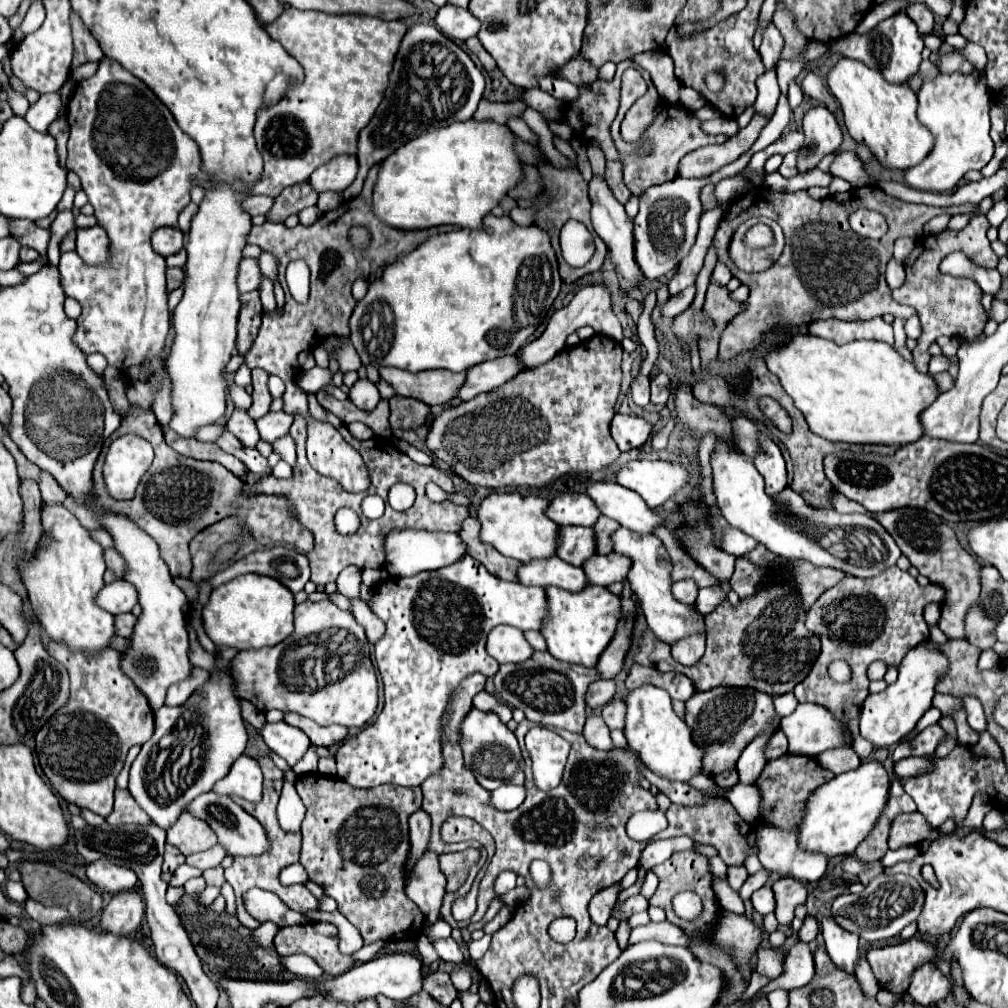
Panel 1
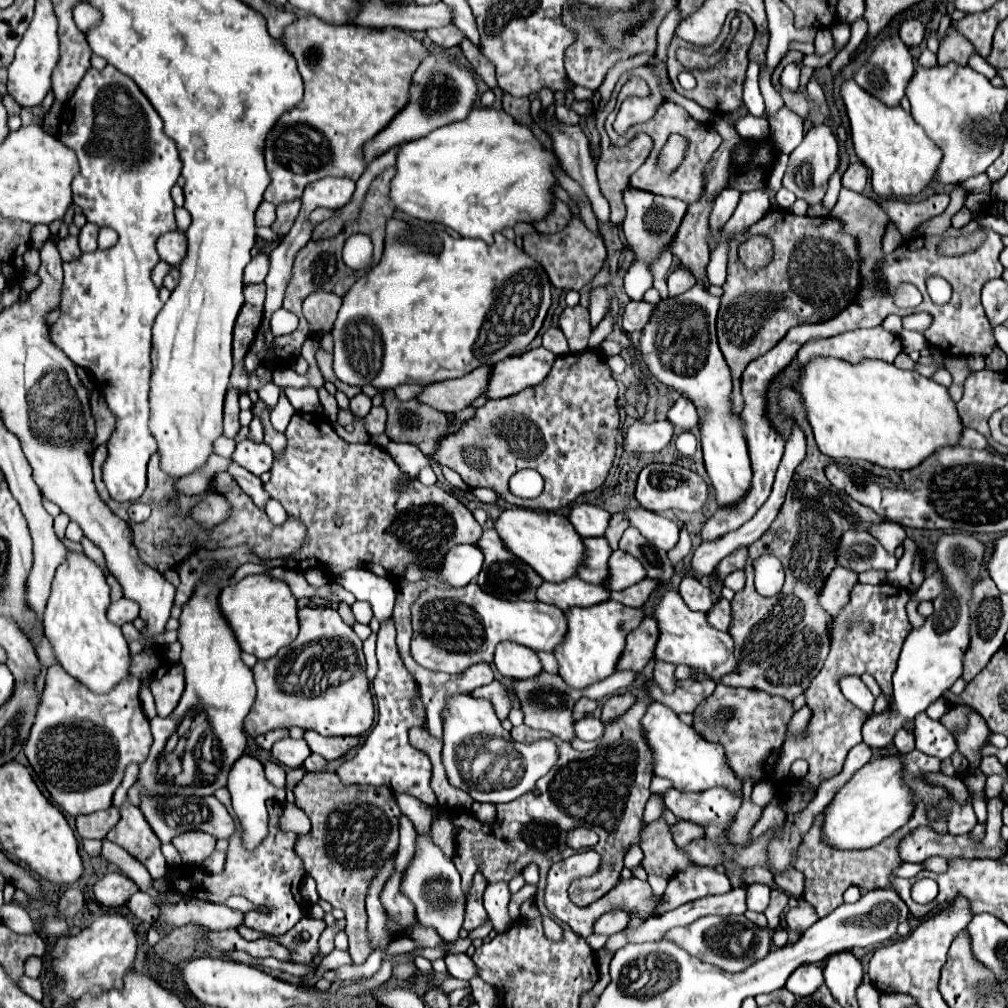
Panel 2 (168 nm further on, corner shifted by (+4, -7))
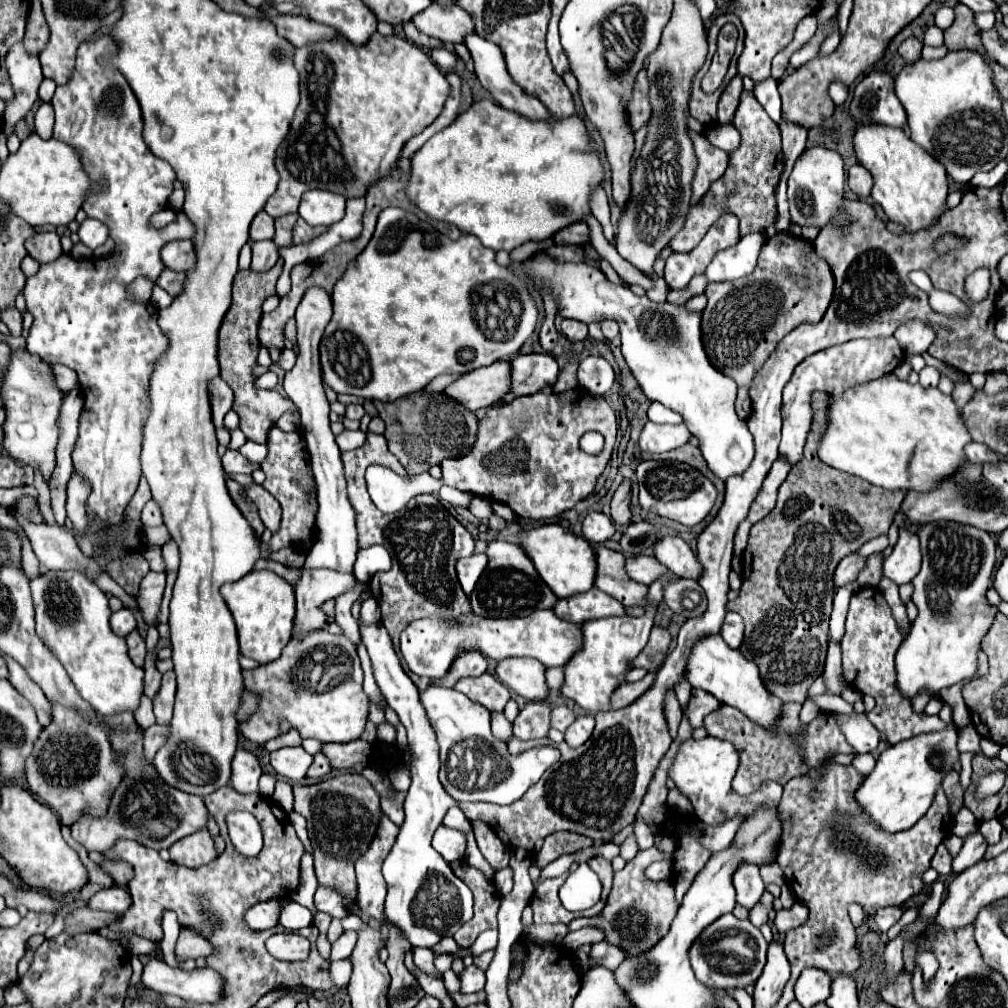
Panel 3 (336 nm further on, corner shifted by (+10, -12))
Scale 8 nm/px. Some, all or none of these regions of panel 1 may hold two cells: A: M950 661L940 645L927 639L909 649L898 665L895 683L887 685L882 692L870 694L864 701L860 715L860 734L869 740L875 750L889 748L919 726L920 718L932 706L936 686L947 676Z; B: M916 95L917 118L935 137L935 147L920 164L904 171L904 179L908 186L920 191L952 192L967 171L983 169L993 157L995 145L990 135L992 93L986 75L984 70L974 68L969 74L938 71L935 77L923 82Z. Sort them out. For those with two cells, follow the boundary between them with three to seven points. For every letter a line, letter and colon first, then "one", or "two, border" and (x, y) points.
A: one
B: one

